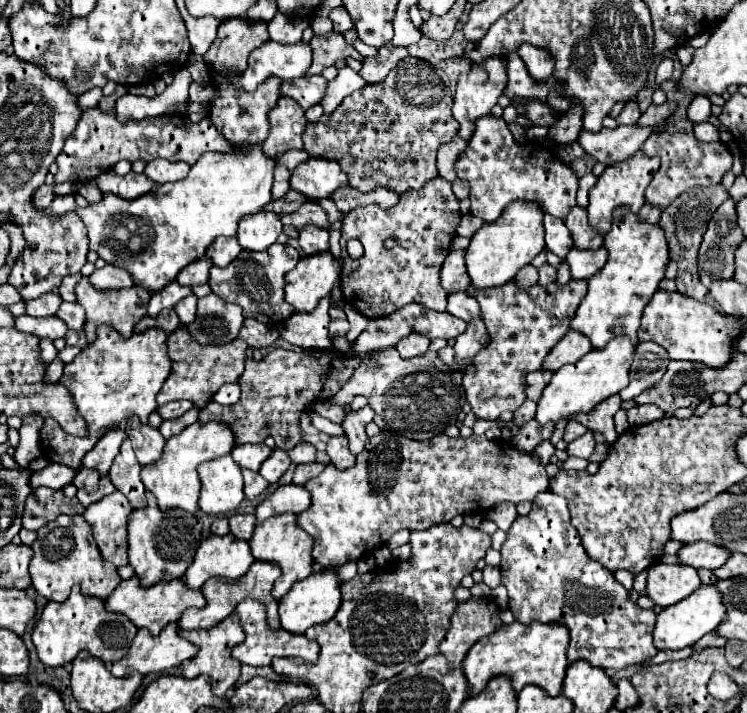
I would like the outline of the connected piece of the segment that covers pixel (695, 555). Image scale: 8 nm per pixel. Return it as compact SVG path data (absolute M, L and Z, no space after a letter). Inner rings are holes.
M692 542L678 552L678 558L682 564L688 564L692 568L716 570L726 564L726 560L730 558L730 550L712 542Z

